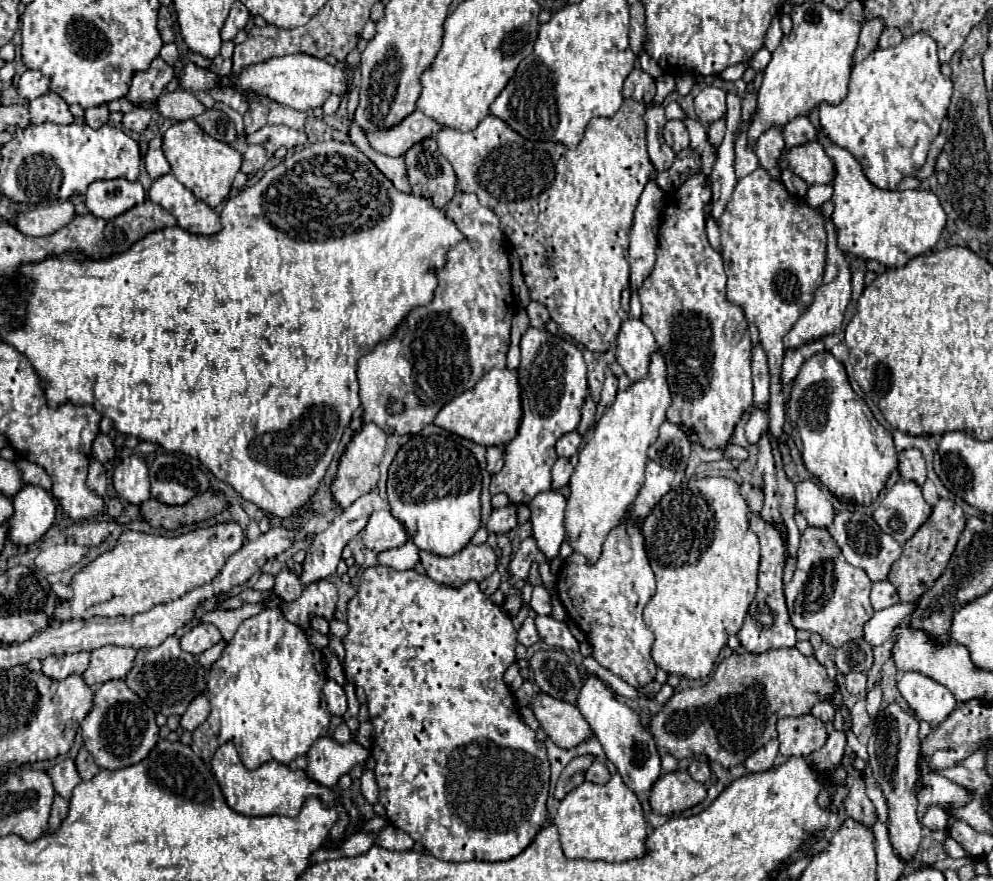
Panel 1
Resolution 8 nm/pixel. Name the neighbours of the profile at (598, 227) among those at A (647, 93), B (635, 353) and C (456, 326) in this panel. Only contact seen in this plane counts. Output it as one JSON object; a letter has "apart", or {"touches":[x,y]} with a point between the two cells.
{"A":{"touches":[636,100]},"B":{"touches":[619,331]},"C":{"touches":[489,208]}}

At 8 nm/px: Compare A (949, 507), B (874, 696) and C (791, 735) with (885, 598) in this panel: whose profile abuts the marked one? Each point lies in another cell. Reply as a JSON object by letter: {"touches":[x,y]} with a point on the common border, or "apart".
{"A":{"touches":[895,588]},"B":"apart","C":"apart"}

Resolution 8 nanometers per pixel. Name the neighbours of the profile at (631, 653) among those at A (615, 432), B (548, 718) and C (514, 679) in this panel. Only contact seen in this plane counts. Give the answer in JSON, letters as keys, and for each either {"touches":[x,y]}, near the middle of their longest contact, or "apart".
{"A":{"touches":[603,541]},"B":"apart","C":"apart"}

